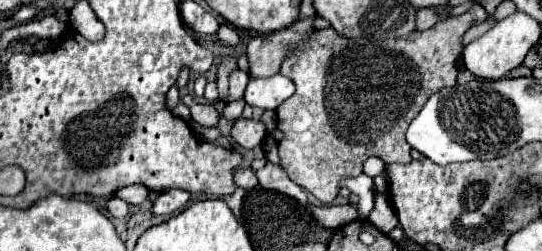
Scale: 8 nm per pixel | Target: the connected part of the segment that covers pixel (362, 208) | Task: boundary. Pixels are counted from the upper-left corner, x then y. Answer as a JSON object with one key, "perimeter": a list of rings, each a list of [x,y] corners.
{"perimeter":[[[359,174],[355,178],[345,178],[341,180],[341,186],[349,188],[353,194],[359,196],[359,204],[357,204],[357,216],[359,218],[367,218],[373,210],[373,180],[365,174]]]}

